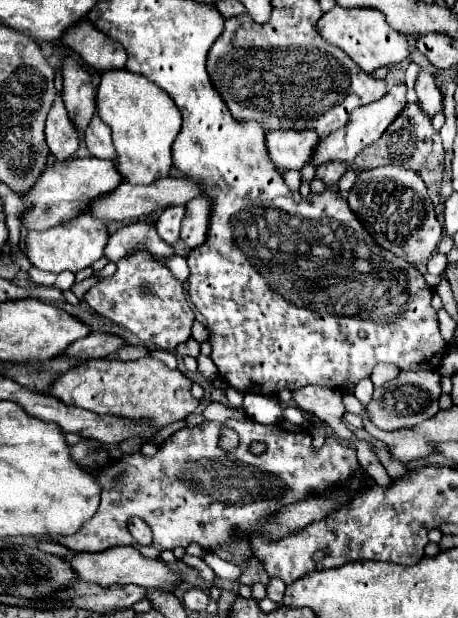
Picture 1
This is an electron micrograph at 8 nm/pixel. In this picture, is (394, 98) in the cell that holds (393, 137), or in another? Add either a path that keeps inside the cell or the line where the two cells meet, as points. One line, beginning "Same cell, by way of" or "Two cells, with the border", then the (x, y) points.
Two cells, with the border (352, 167), (355, 157), (364, 148), (376, 143), (376, 140), (383, 136), (388, 126), (400, 115), (400, 112), (403, 112), (407, 103)

